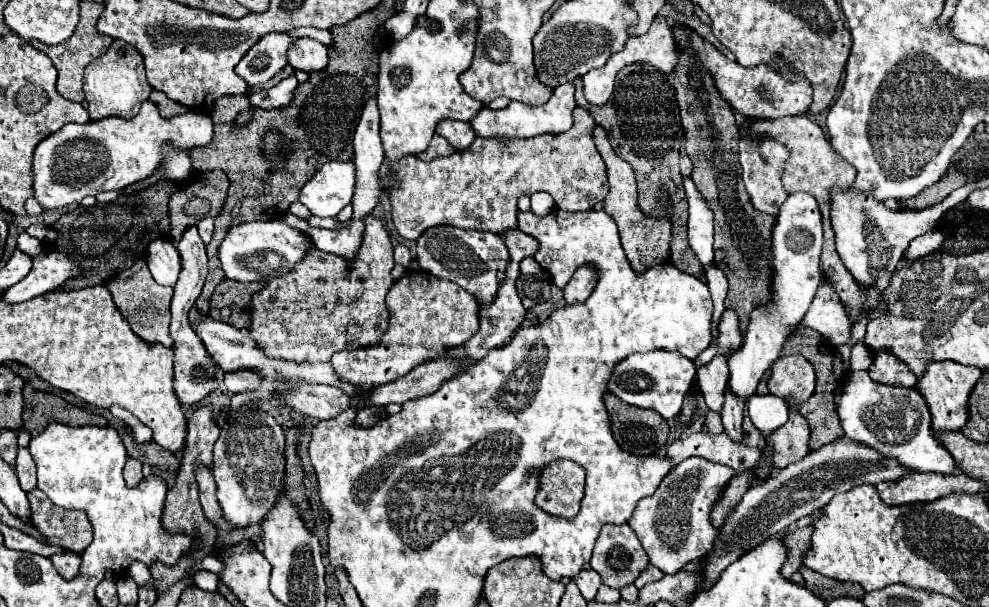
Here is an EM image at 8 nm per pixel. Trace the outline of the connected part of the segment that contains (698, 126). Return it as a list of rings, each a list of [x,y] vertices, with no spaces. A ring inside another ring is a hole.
[[[678,22],[674,28],[674,42],[678,62],[674,68],[674,90],[680,106],[680,118],[686,132],[686,154],[690,156],[694,170],[690,178],[702,192],[704,200],[716,216],[716,234],[714,234],[714,266],[720,268],[728,282],[726,308],[732,308],[740,318],[740,328],[746,332],[750,312],[766,304],[770,298],[770,280],[772,280],[772,226],[774,216],[754,210],[746,188],[742,186],[742,168],[738,166],[738,138],[740,130],[734,120],[732,106],[718,94],[714,78],[708,70],[700,68],[694,46],[690,46],[690,26]]]

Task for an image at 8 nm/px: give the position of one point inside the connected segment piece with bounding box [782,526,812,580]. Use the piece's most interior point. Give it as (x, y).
(798, 541)

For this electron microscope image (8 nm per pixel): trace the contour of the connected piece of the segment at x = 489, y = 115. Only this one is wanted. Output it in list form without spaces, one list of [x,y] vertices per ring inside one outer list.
[[[564,82],[558,86],[550,98],[550,102],[542,106],[526,106],[524,102],[512,100],[506,108],[492,110],[483,106],[482,110],[470,121],[470,125],[476,135],[483,138],[496,138],[499,140],[513,140],[514,138],[530,138],[530,136],[540,136],[540,134],[562,134],[570,130],[574,124],[572,120],[572,110],[576,108],[574,100],[574,84]]]

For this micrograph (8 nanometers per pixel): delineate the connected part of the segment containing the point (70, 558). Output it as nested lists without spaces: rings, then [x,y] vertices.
[[[58,552],[58,554],[52,554],[50,556],[54,568],[58,570],[58,574],[62,578],[68,578],[72,580],[74,574],[78,574],[78,566],[80,566],[80,556],[74,554],[74,552]]]

